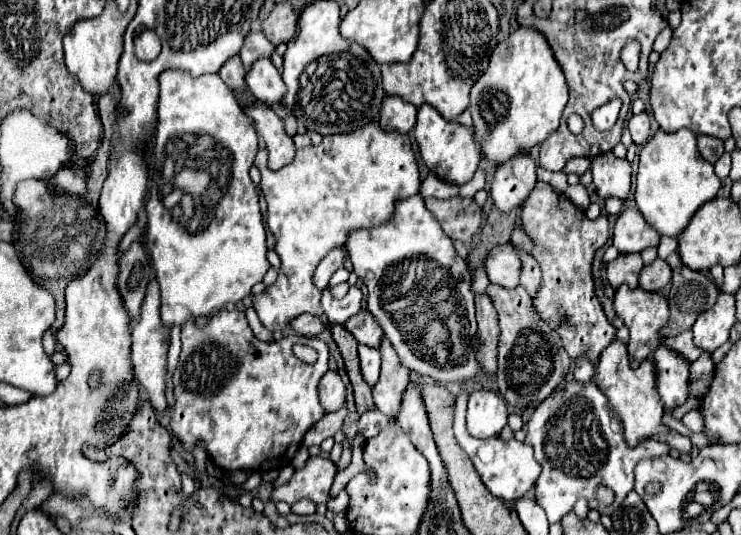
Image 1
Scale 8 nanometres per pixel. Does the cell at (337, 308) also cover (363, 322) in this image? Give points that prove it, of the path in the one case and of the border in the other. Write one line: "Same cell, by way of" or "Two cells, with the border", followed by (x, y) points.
Two cells, with the border (345, 325), (352, 317), (354, 317), (354, 315), (357, 315), (361, 311), (362, 307)

